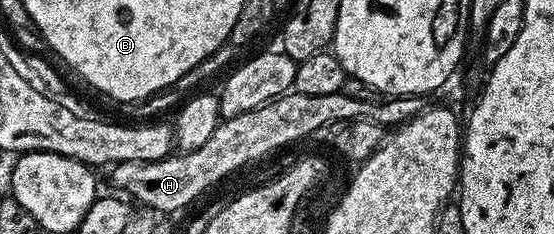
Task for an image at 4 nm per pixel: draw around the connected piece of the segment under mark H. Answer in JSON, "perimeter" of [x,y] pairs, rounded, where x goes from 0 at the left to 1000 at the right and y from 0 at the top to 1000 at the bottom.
{"perimeter":[[[520,393],[480,436],[477,453],[435,479],[435,496],[403,504],[384,581],[377,581],[363,632],[316,650],[282,692],[211,692],[199,714],[197,739],[202,786],[215,808],[209,816],[220,821],[231,850],[245,868],[260,863],[273,897],[309,915],[314,897],[334,893],[350,846],[363,842],[379,795],[392,791],[422,726],[431,726],[509,624],[525,624],[545,590],[560,594],[579,530],[632,530],[650,504],[662,504],[693,547],[711,547],[753,500],[769,462],[769,423],[760,410],[699,410],[688,440],[655,440],[616,397],[601,410],[551,410]]]}

